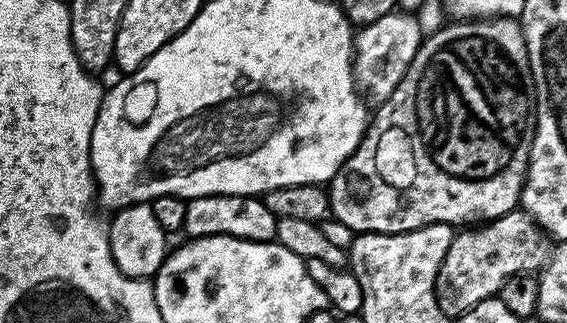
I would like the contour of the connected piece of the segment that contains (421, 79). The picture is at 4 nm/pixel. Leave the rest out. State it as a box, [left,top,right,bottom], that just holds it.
[329,17,537,233]

